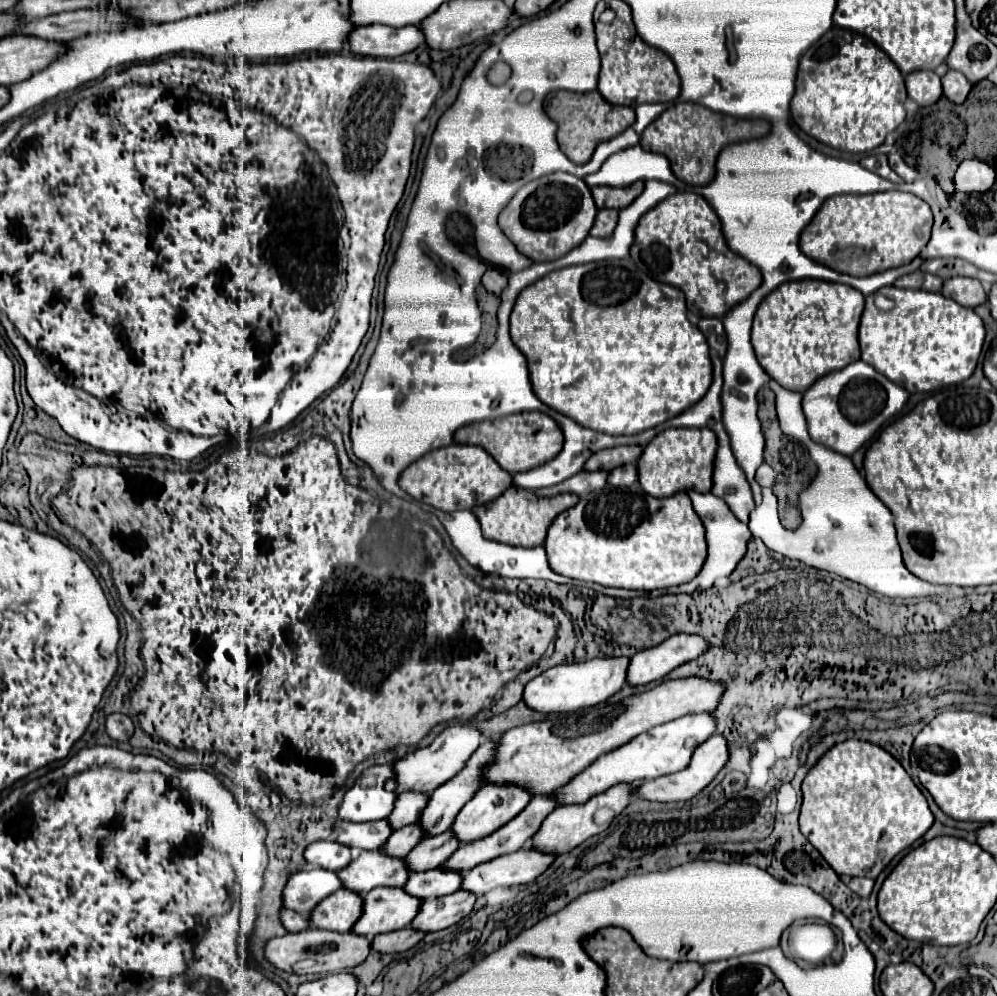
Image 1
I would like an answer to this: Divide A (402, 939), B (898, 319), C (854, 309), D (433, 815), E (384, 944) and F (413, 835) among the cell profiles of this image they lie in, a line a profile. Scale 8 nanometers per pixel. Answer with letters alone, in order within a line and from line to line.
A E
B
C
D
F

